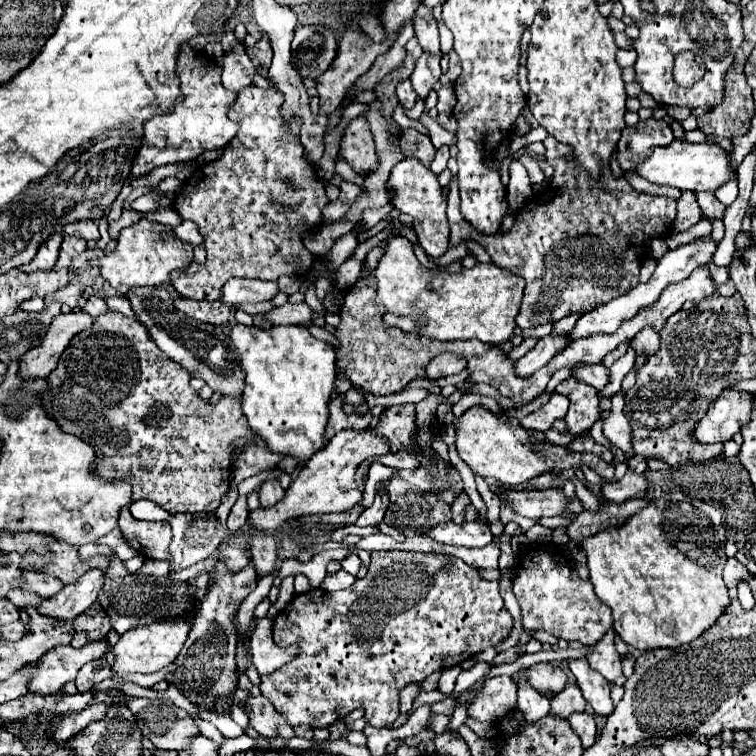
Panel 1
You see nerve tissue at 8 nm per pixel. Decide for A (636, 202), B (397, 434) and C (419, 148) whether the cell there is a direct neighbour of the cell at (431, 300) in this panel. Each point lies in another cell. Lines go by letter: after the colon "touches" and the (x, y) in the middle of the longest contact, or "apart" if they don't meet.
A: touches (523, 290)
B: apart
C: apart

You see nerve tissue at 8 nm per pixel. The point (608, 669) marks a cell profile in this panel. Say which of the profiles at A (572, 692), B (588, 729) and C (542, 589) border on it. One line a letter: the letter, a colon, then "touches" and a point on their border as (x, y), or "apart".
A: apart
B: apart
C: touches (602, 637)

